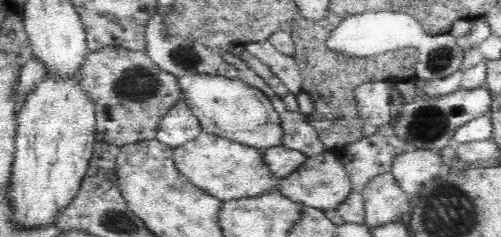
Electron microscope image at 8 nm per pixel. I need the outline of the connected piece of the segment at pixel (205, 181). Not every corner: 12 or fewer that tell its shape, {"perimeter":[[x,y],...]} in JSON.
{"perimeter":[[210,132],[176,169],[226,202],[276,191],[262,150]]}

